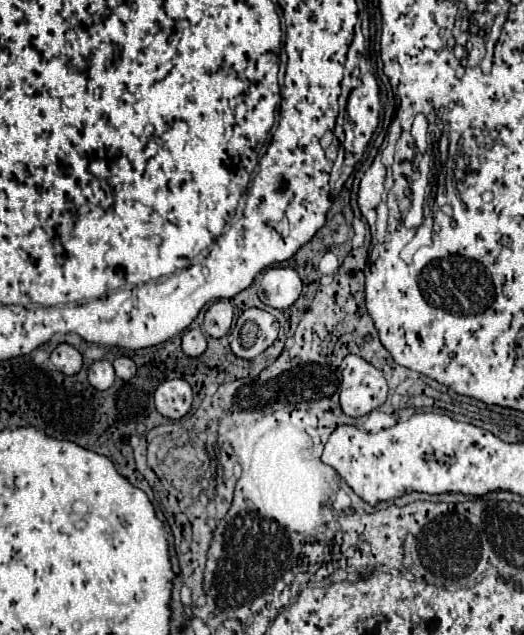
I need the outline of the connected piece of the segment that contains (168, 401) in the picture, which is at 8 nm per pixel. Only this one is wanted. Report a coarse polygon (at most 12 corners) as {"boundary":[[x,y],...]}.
{"boundary":[[165,380],[155,390],[157,412],[179,420],[191,410],[191,386]]}

